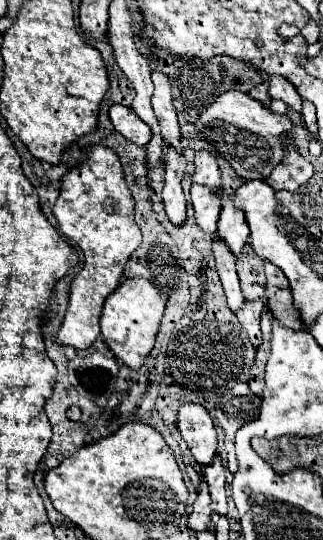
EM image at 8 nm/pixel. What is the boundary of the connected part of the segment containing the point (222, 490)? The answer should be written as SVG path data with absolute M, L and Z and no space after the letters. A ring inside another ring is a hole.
M216 455L214 463L208 467L202 467L204 479L210 487L210 495L212 495L212 511L216 515L226 515L228 507L226 507L226 481L224 481L224 465L222 459Z

